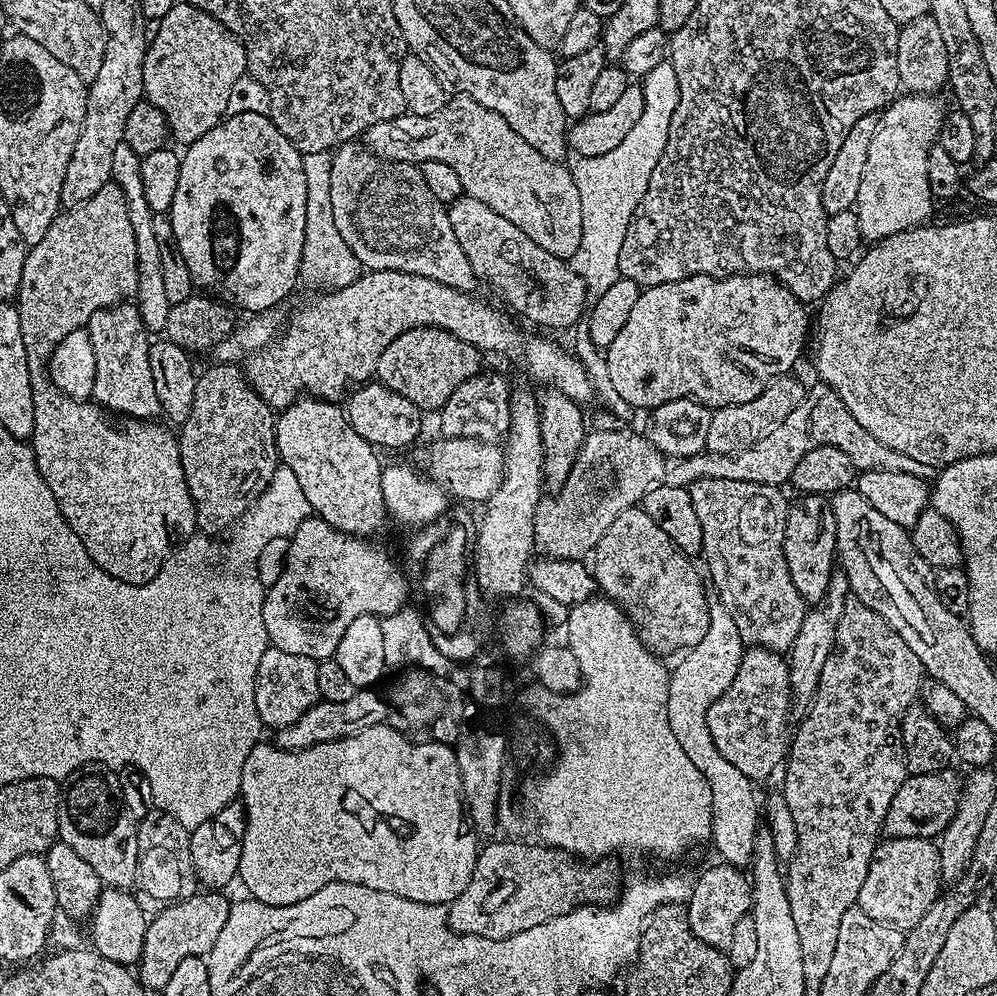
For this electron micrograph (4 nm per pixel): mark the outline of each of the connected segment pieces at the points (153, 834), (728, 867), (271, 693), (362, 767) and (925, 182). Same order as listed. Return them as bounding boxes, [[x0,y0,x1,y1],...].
[[134,810,198,914],[686,862,752,950],[254,646,319,730],[238,722,478,906],[856,94,946,241]]

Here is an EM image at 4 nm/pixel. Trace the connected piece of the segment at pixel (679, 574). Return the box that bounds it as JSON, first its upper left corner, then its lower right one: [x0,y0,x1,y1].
[590,506,710,654]

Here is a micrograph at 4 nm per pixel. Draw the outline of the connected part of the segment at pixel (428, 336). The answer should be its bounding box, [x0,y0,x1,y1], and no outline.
[375,328,482,410]

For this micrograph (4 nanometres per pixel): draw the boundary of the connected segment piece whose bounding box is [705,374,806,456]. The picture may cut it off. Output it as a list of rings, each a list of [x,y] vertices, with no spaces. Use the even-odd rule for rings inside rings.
[[[792,374],[780,377],[766,386],[764,392],[750,402],[715,409],[710,418],[705,449],[714,454],[730,456],[734,452],[754,446],[754,442],[758,442],[767,432],[774,430],[774,426],[778,426],[778,422],[782,422],[782,418],[786,418],[786,414],[790,414],[790,410],[794,410],[794,406],[798,406],[798,402],[804,400],[805,385],[800,385],[794,377]]]

